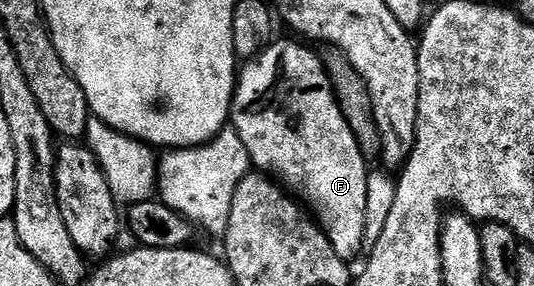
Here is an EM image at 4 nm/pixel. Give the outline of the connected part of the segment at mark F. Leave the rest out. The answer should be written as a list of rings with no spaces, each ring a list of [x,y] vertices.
[[[272,41],[238,71],[229,122],[241,136],[252,167],[264,175],[274,175],[298,195],[333,244],[333,252],[351,264],[363,250],[363,237],[369,234],[369,162],[357,148],[349,124],[345,124],[322,57],[302,46],[307,45],[302,41],[279,41]]]

